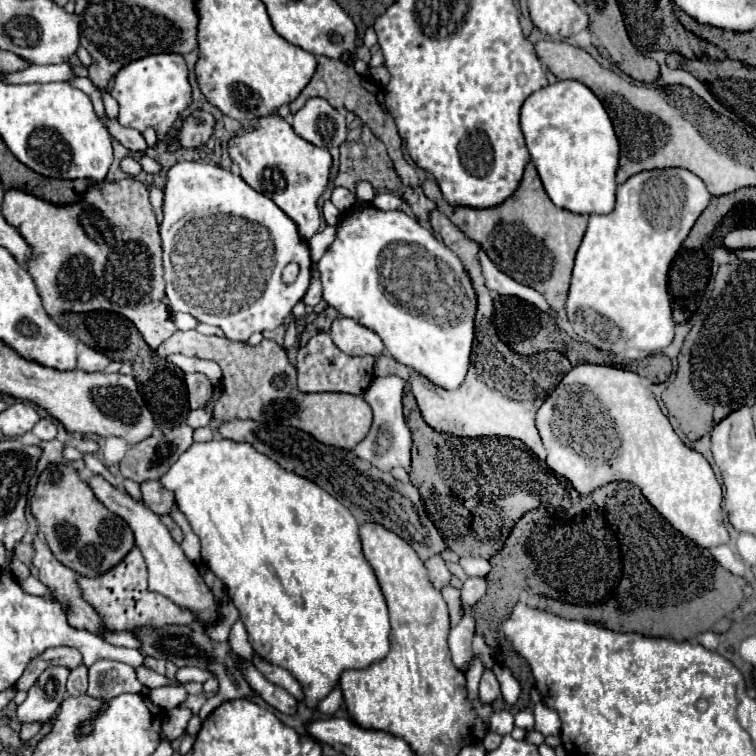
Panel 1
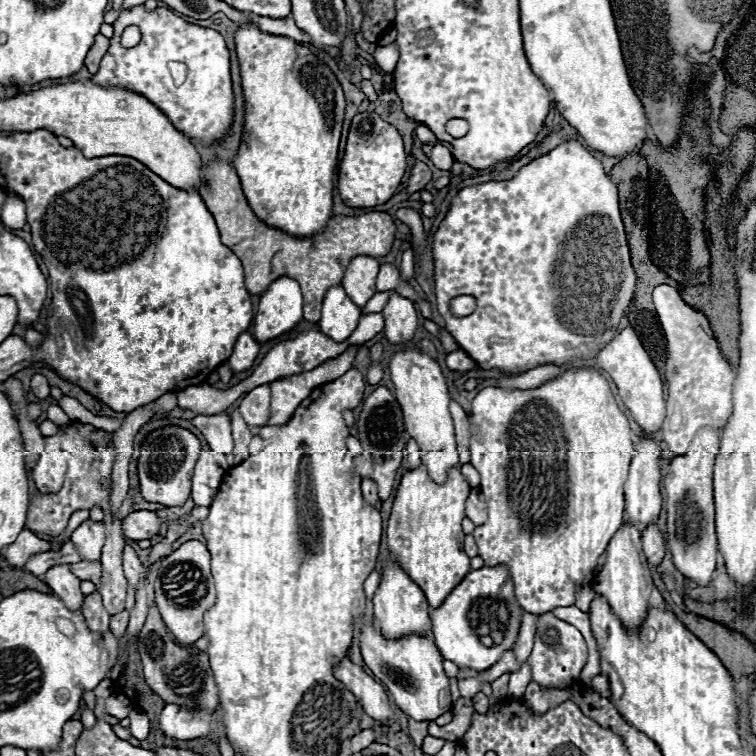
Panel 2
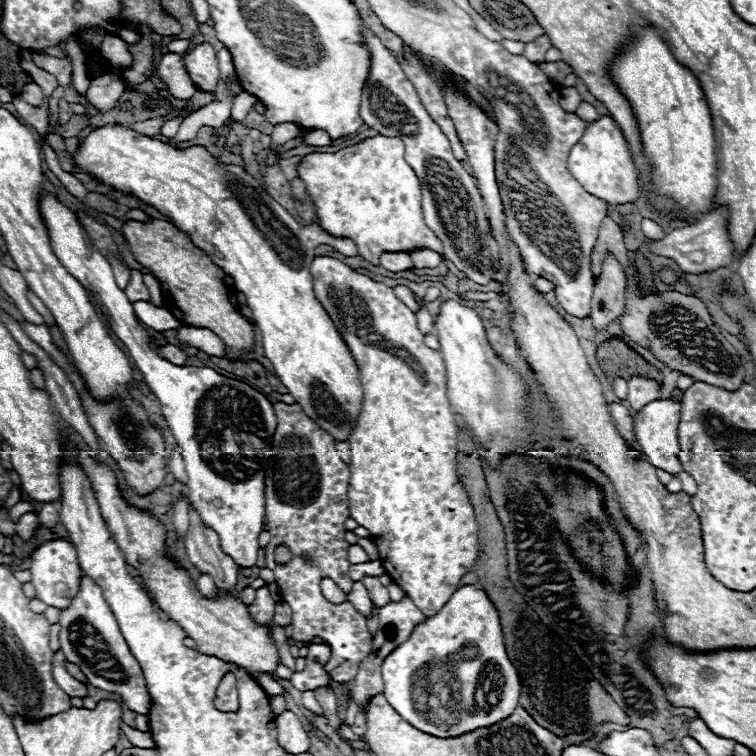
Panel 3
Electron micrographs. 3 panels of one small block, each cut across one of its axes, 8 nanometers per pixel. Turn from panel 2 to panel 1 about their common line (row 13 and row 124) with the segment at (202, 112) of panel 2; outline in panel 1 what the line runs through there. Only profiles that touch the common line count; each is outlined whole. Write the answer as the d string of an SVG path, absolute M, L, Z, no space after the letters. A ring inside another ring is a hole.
M174 52L150 54L144 58L138 58L122 66L122 70L118 70L114 78L114 88L110 90L110 94L120 104L118 122L122 126L130 126L140 132L146 126L152 126L158 136L166 136L166 132L176 122L178 114L192 102L186 62L180 54L174 54Z

